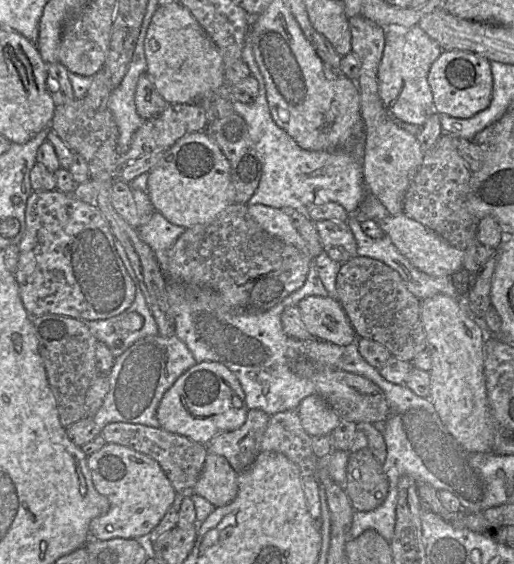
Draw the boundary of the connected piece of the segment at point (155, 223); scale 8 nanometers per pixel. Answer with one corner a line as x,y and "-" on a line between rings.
154,212
148,223
138,228
138,235
153,251
161,271
167,271
169,250
186,228
169,222
160,212

